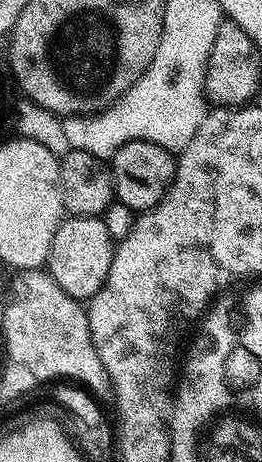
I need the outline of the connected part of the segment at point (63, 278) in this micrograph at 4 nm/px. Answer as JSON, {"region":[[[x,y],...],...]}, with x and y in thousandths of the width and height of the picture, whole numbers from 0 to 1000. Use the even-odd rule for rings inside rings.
{"region":[[[256,470],[214,494],[214,511],[198,511],[198,537],[191,539],[191,565],[183,569],[183,591],[206,600],[214,615],[260,632],[260,641],[302,649],[340,649],[412,606],[412,580],[427,580],[427,554],[443,526],[427,511],[412,511],[401,470],[370,472],[286,472]]]}

